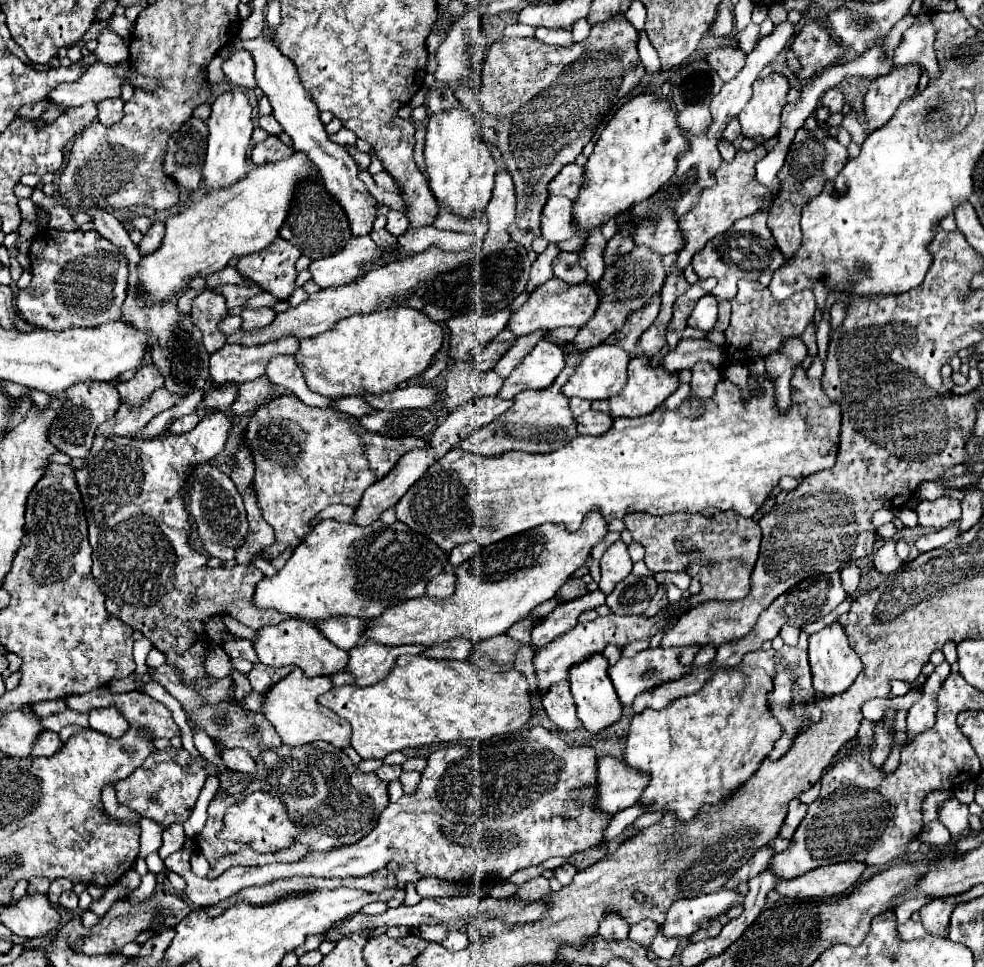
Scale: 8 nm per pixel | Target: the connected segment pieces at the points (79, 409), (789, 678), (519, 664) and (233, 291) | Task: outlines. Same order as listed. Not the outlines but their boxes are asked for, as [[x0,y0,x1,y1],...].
[[51,381,121,459],[767,633,821,759],[515,645,537,695],[215,281,261,311]]

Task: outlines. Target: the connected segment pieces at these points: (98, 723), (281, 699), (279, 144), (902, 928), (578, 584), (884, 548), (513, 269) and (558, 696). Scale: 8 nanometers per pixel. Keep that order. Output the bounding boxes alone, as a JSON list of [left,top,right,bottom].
[[89,707,129,737],[263,669,351,749],[251,137,295,165],[897,921,929,939],[557,579,587,601],[873,539,903,573],[227,163,531,345],[543,681,581,731]]

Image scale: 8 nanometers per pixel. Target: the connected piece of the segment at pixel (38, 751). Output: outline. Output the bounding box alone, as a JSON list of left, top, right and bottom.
[31,729,61,757]

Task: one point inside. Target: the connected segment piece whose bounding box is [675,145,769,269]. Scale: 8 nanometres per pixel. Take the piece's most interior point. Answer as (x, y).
(735, 194)

